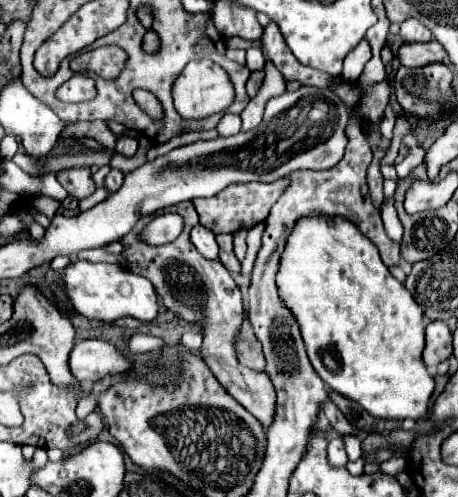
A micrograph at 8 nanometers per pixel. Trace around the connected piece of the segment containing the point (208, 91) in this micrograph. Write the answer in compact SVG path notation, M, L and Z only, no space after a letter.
M201 59L201 61L189 63L183 69L183 73L177 77L173 87L173 99L175 99L177 111L183 117L203 119L205 115L211 115L229 107L229 103L233 101L233 85L229 83L229 75L219 65L215 65L209 59Z

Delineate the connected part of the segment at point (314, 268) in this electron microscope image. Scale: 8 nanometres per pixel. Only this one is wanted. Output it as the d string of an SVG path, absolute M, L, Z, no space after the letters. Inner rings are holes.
M325 215L301 217L287 237L277 271L277 289L281 303L299 323L313 369L333 391L357 401L379 419L411 417L417 421L425 417L435 381L421 361L421 351L425 345L421 307L403 287L403 283L399 283L381 263L377 247L365 239L365 235L361 235L361 231L357 231L349 219L327 219ZM325 357L335 359L337 369L325 367Z

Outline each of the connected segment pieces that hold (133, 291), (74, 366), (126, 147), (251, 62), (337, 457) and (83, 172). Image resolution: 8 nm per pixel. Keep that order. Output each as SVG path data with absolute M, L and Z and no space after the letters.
M75 259L63 269L61 281L73 311L87 319L115 321L121 317L135 317L141 321L153 321L159 313L157 293L151 281L115 263L91 263L85 259Z
M89 339L79 341L69 357L71 373L81 383L95 383L103 377L129 373L133 369L133 363L121 355L111 343L101 339Z
M121 137L115 145L115 151L123 157L133 157L137 151L137 139L135 137Z
M251 47L246 51L246 66L251 71L257 71L257 69L263 69L263 53L257 47Z
M333 437L329 443L329 463L335 467L343 467L347 463L347 455L345 455L345 441L343 437Z
M73 167L73 169L63 169L57 173L57 181L67 189L71 197L77 197L79 201L95 193L95 181L91 177L89 167Z

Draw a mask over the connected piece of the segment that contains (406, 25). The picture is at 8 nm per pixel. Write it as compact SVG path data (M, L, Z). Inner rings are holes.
M407 19L401 23L401 33L399 33L405 41L409 43L417 43L417 41L431 41L433 39L433 33L423 25L419 23L417 19Z

